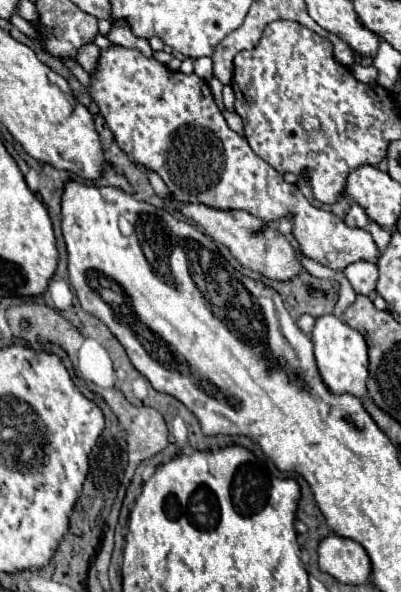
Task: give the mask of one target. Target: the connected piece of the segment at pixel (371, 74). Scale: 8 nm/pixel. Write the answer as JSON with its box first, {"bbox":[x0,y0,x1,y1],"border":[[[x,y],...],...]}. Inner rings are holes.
{"bbox":[351,64,377,84],"border":[[[353,64],[351,74],[355,74],[355,78],[359,78],[359,82],[367,82],[367,84],[373,84],[377,80],[377,70],[373,66]]]}

